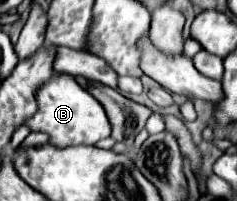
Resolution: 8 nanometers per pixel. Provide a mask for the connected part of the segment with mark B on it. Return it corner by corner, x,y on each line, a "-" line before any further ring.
55,73
47,79
37,91
37,113
31,115
23,125
31,131
41,131
49,135
49,143
53,147
69,147
69,145
95,145
97,141
111,135
111,123
101,107
101,103
81,85
75,83
73,75

